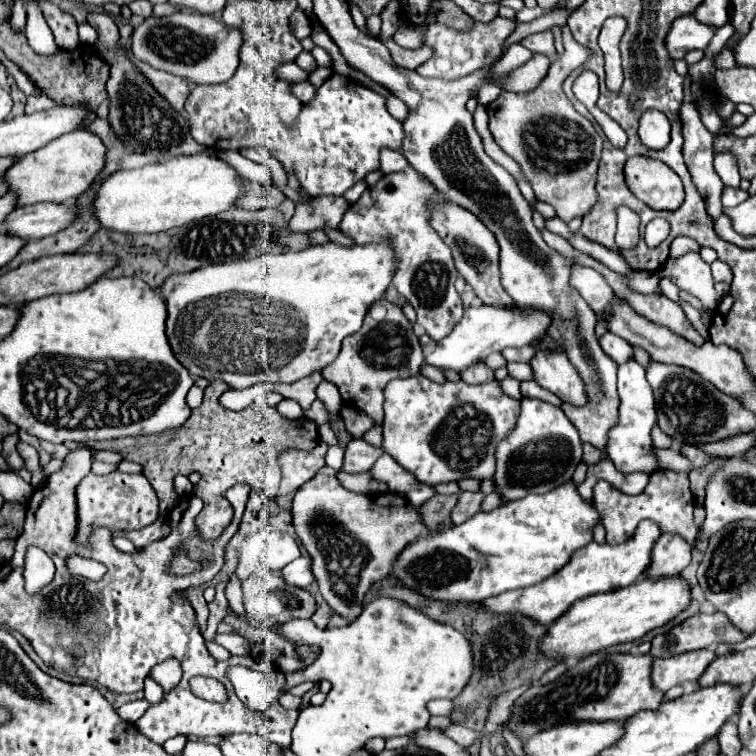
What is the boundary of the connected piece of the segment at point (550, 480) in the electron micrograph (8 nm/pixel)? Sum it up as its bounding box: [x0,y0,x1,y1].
[495,398,583,504]

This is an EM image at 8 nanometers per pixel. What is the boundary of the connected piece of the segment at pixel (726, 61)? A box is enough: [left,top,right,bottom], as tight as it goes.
[715,48,735,70]

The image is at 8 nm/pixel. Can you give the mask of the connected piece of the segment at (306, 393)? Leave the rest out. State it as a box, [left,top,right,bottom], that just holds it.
[263,372,323,410]

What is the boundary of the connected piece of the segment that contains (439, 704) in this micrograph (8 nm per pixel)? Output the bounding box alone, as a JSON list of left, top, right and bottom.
[427,700,453,716]

